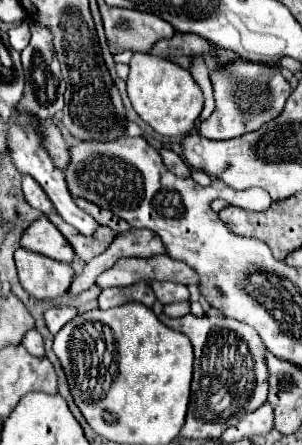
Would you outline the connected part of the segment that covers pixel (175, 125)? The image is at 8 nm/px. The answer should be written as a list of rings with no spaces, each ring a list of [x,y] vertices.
[[[134,53],[130,61],[130,73],[126,81],[128,99],[134,111],[148,123],[156,133],[166,137],[188,135],[204,107],[204,97],[198,83],[192,79],[190,71],[174,65],[168,59],[150,55],[150,53]]]

